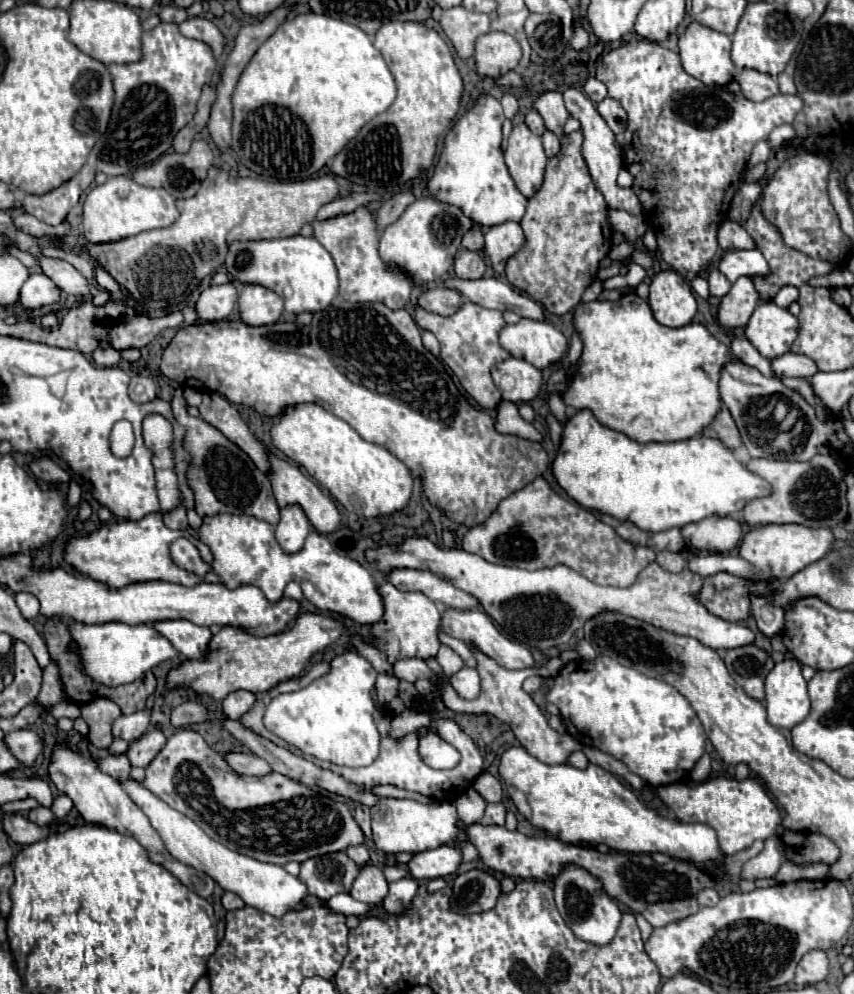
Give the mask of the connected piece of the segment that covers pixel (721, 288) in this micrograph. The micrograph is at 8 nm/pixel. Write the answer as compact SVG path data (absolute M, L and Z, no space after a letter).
M711 270L707 282L709 282L709 294L715 296L715 298L723 298L731 288L729 280L719 270Z

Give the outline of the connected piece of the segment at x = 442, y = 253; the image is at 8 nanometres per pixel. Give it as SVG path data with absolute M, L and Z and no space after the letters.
M419 198L405 208L405 212L389 224L381 234L379 252L385 262L397 264L413 274L415 284L423 286L431 280L441 280L453 266L453 256L457 252L457 234L459 246L463 234L471 228L471 220L457 208L435 198Z

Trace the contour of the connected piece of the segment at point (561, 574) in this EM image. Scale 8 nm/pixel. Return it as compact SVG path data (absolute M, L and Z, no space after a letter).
M409 538L405 540L401 546L393 548L393 546L383 546L377 550L369 550L367 552L367 560L373 562L373 566L381 572L389 572L393 568L415 568L415 570L429 570L433 574L437 574L439 578L445 578L447 582L453 582L453 586L473 594L475 598L479 598L483 610L499 624L499 626L509 626L511 630L503 630L509 638L517 640L517 642L525 642L527 646L539 648L539 650L547 650L551 646L561 646L567 644L571 640L571 636L575 634L575 630L583 628L583 624L605 612L605 610L615 610L621 614L627 614L631 618L643 620L647 624L653 624L657 628L669 630L673 634L683 634L683 636L691 636L695 640L699 640L703 646L709 646L713 650L731 650L731 648L739 648L739 646L747 646L755 642L755 632L749 630L745 624L739 622L727 622L715 614L709 614L709 610L699 602L699 592L703 588L703 578L699 574L693 574L691 570L681 570L679 574L671 574L661 570L661 566L657 566L657 562L649 564L647 568L643 568L635 580L633 586L629 588L615 588L615 586L601 586L595 584L591 580L587 580L585 576L581 576L579 572L567 568L567 566L553 566L553 568L539 568L539 570L521 570L515 566L501 566L501 564L491 564L487 560L483 560L477 554L469 554L461 548L437 548L431 540L427 538Z

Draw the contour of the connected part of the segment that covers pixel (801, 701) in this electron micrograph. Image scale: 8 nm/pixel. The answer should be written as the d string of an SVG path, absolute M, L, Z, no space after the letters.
M793 658L775 664L765 678L767 720L779 728L793 728L807 718L811 702L801 664Z

